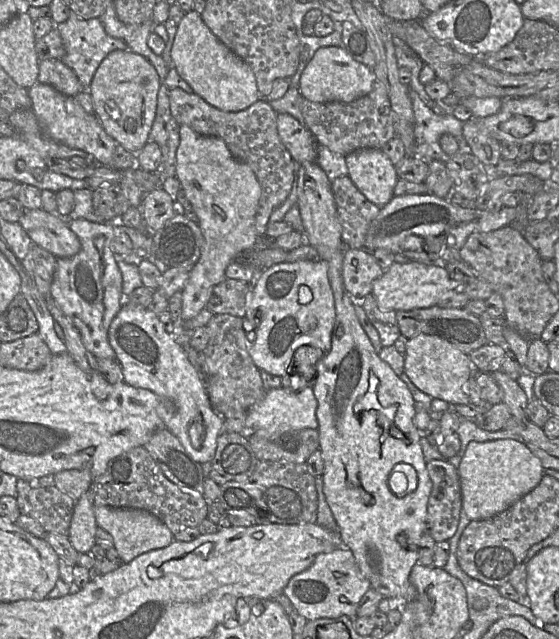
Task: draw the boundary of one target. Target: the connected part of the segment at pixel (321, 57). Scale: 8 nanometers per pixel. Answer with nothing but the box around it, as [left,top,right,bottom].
[298,46,376,103]

